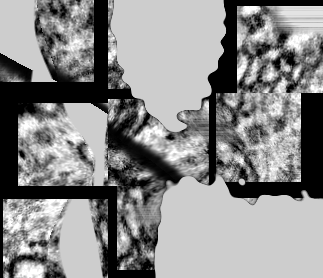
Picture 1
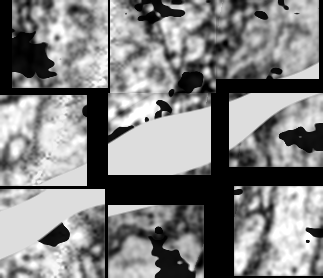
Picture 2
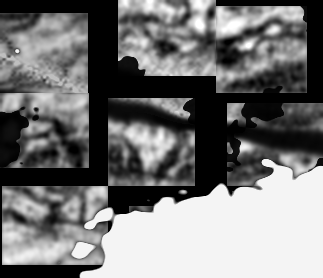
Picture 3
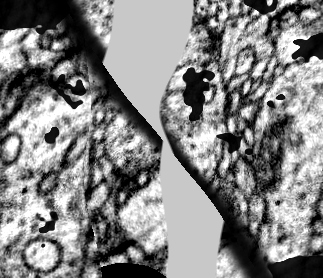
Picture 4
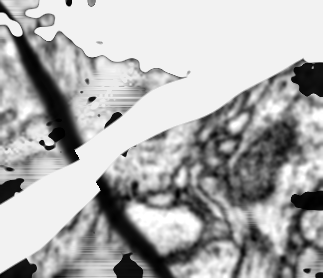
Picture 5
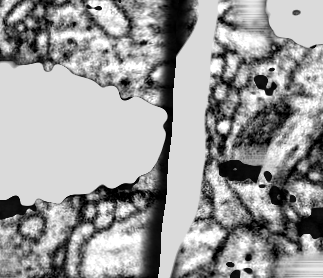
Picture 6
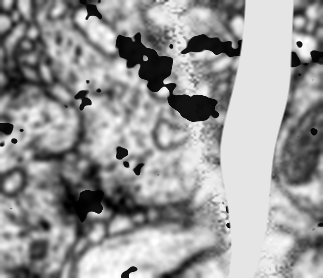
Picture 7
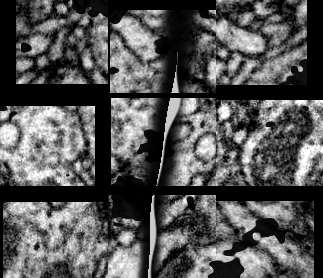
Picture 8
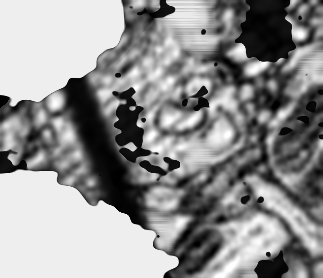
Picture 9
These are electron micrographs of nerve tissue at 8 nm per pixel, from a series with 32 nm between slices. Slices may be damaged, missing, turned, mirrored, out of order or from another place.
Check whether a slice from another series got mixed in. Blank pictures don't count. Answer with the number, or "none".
3

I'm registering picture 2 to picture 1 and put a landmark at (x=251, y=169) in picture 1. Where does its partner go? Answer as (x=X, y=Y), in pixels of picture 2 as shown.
(x=262, y=148)

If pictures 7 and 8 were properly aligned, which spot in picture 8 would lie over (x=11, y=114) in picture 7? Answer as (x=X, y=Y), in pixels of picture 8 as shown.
(x=17, y=121)

